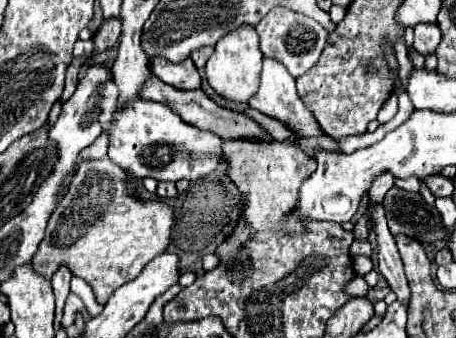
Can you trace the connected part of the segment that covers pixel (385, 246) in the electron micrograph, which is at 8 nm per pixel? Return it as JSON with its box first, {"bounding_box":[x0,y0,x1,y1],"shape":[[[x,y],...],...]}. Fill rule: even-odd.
{"bounding_box":[372,204,410,308],"shape":[[[378,204],[372,208],[372,224],[374,224],[374,232],[378,236],[378,272],[388,280],[390,288],[396,292],[398,300],[402,304],[406,304],[408,308],[408,302],[410,302],[410,288],[408,288],[408,280],[406,280],[406,274],[404,274],[404,266],[402,266],[402,260],[400,260],[400,254],[398,254],[398,248],[396,248],[396,242],[394,242],[394,236],[390,234],[388,226],[386,226],[386,218],[384,218],[384,208]]]}

